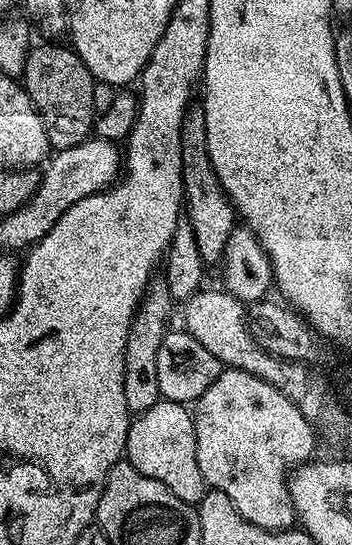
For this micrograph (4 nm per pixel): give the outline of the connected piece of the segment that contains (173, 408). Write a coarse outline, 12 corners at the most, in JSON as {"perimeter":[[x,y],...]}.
{"perimeter":[[161,400],[127,427],[126,461],[173,496],[203,499],[195,420]]}

